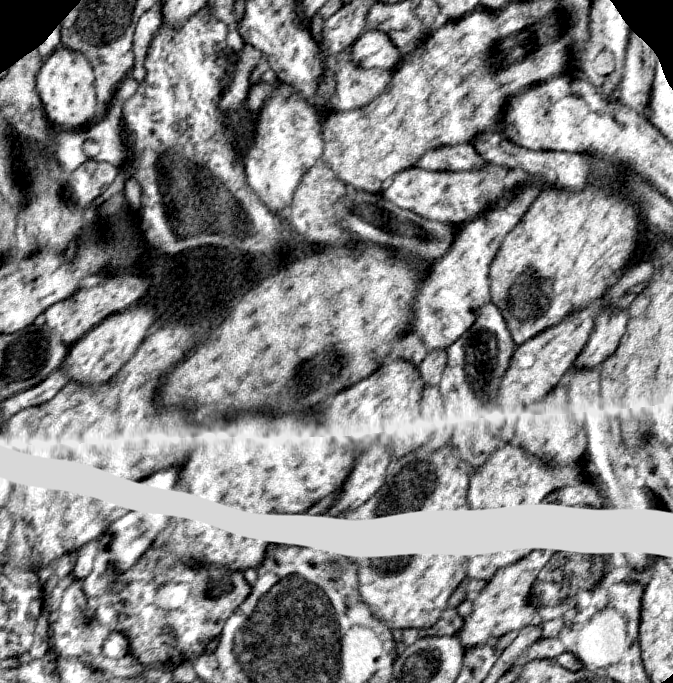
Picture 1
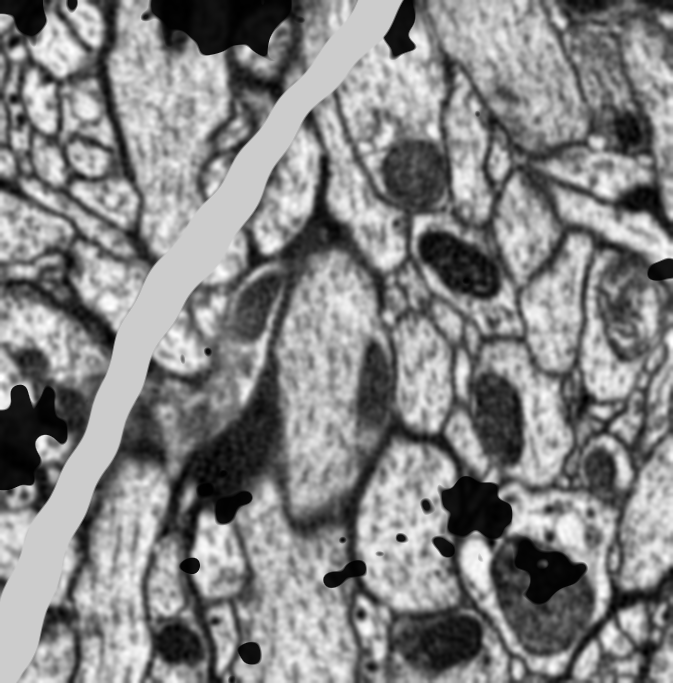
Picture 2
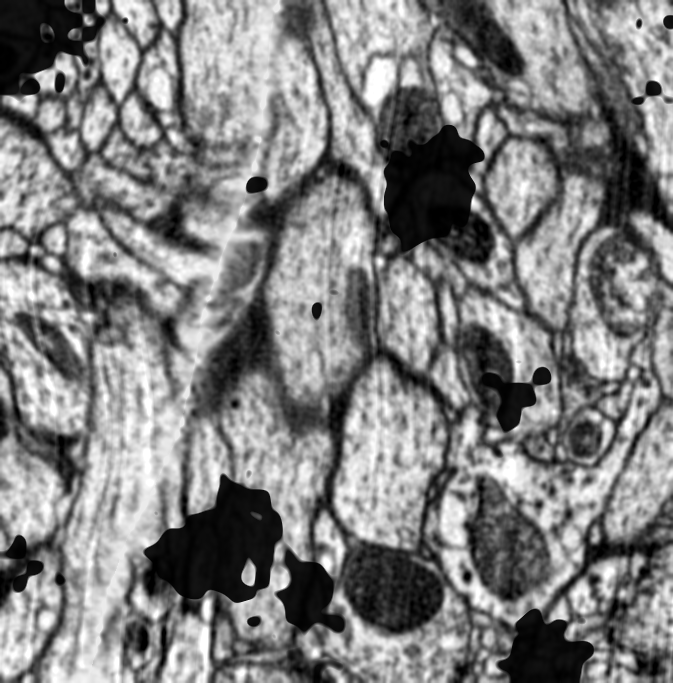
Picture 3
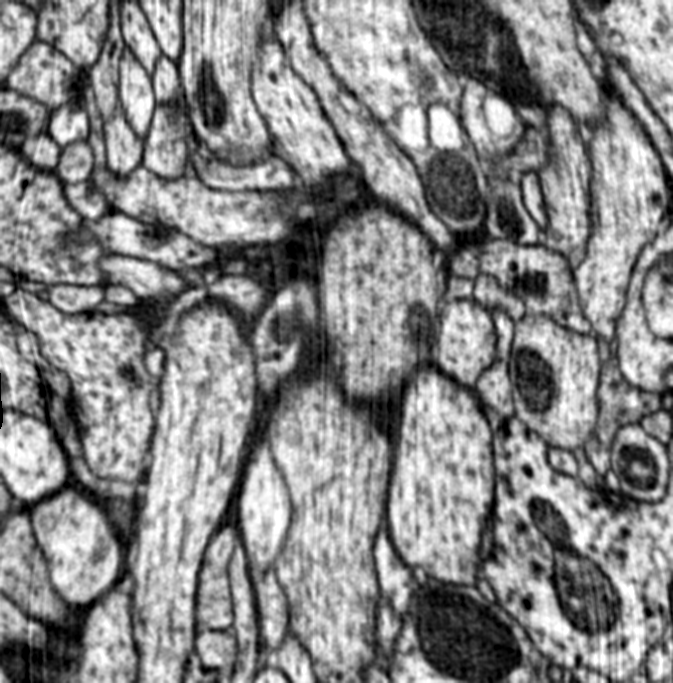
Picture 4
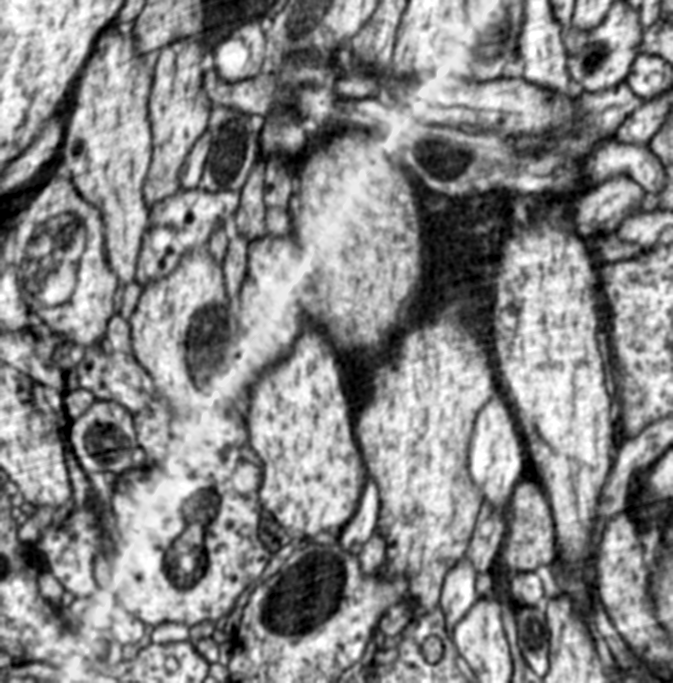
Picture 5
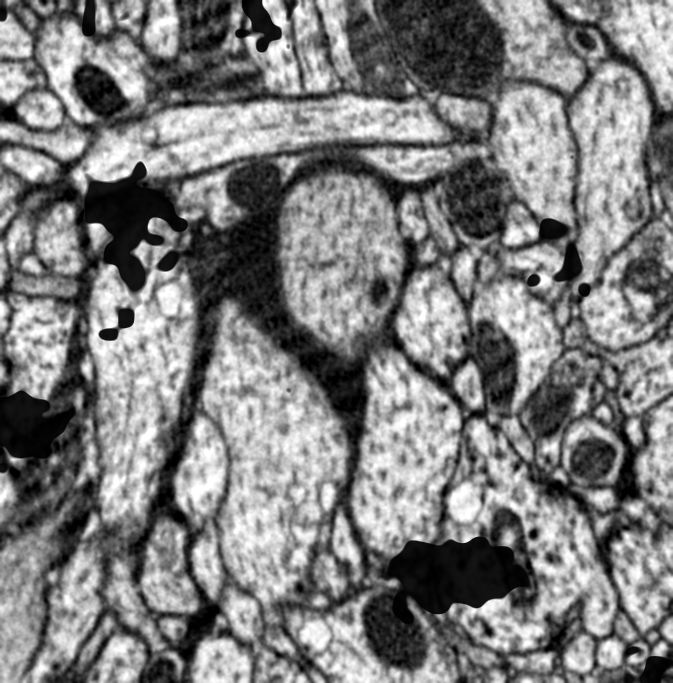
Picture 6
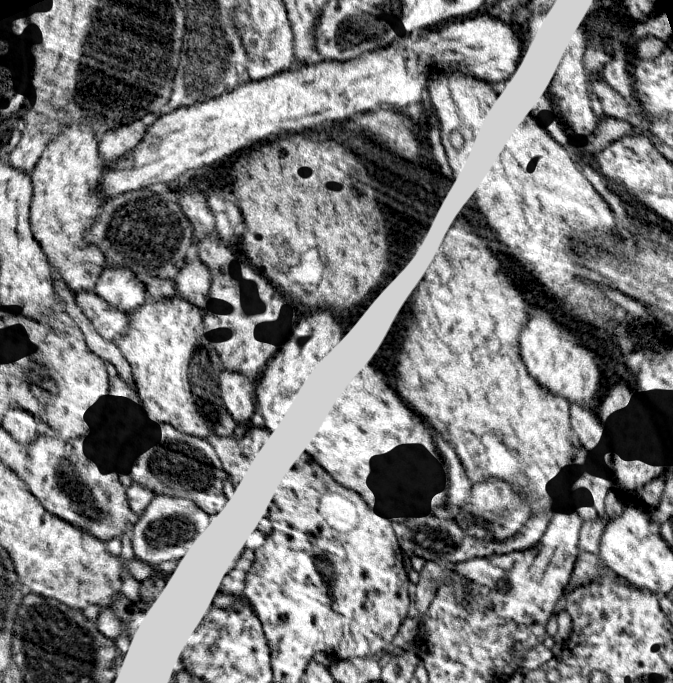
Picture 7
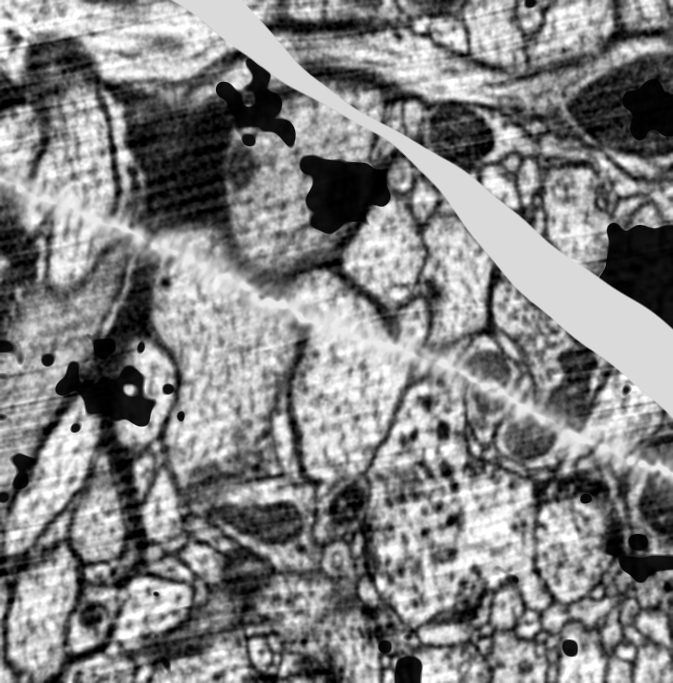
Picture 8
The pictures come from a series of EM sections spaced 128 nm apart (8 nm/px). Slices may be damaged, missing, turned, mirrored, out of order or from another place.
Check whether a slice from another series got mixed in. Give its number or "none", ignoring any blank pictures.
none

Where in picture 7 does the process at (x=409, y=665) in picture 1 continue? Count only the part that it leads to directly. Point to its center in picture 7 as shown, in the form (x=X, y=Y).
(x=172, y=526)

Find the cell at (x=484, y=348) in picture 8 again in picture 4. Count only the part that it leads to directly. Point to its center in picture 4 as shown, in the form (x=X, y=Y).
(x=619, y=404)

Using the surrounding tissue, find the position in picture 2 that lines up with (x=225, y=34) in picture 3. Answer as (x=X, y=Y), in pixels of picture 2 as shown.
(x=145, y=34)

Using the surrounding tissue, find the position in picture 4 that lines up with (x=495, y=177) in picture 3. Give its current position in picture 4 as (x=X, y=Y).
(x=557, y=228)

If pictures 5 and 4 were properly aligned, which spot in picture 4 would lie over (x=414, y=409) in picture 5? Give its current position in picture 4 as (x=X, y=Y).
(x=329, y=428)

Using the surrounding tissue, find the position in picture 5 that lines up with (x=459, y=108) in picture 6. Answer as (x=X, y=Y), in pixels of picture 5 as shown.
(x=250, y=34)

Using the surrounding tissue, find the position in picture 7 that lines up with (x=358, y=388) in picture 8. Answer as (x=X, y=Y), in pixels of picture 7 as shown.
(x=358, y=428)

